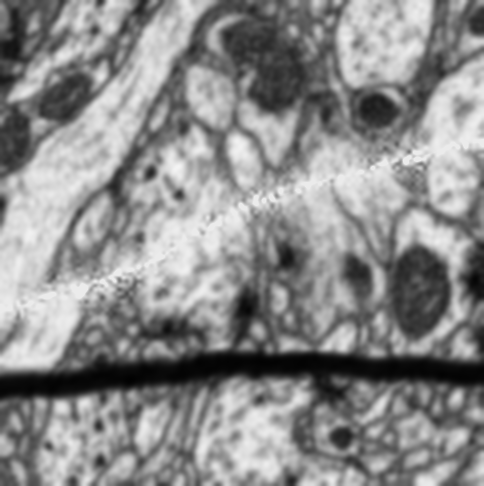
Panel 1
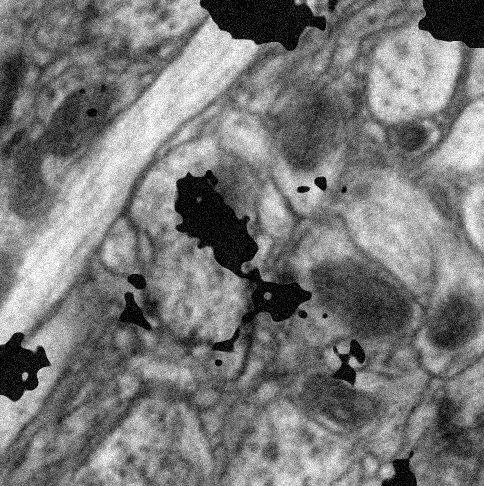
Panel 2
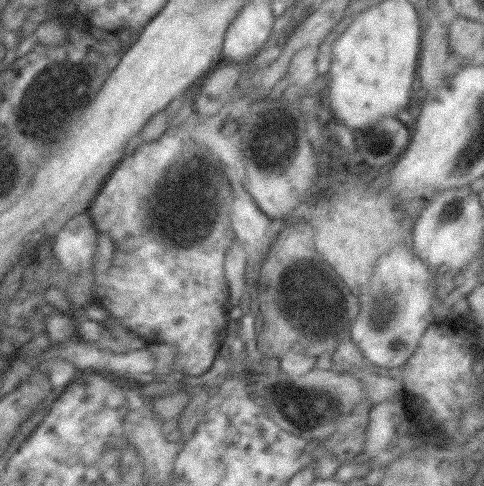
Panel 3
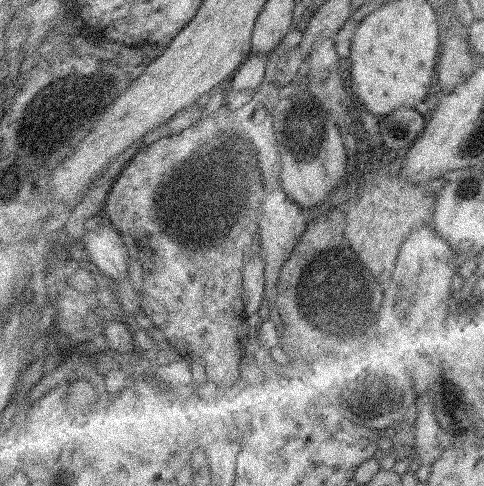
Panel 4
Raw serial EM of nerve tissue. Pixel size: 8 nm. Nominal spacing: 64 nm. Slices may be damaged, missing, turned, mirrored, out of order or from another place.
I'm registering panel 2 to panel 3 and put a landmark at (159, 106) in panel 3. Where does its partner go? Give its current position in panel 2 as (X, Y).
(197, 110)

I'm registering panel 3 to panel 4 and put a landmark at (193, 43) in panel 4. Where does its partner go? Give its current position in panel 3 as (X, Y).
(162, 35)

